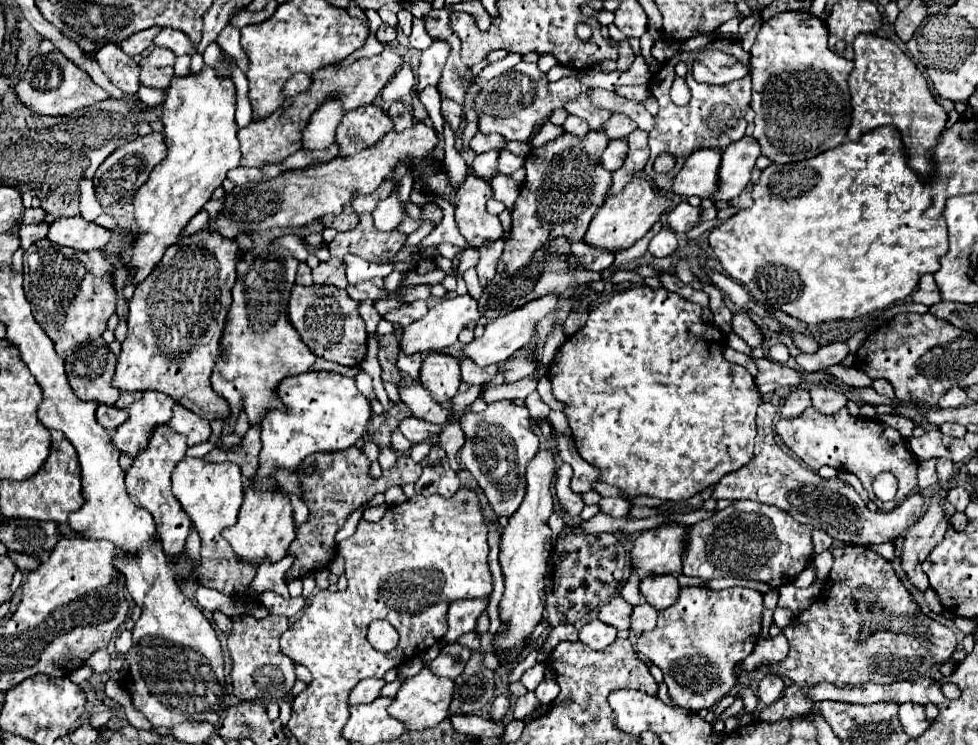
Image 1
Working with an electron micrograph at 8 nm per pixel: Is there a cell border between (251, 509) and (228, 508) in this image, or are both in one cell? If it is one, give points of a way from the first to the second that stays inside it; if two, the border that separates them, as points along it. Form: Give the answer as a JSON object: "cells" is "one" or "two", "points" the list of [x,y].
{"cells":"two","points":[[246,483],[238,520],[236,520],[236,524],[232,524],[232,527],[226,528],[222,532],[222,536],[229,542],[232,548]]}

